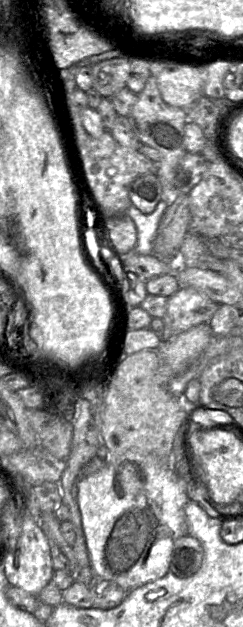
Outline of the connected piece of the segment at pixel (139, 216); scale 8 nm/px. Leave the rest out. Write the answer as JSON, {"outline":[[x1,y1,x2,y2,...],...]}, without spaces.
{"outline":[[161,200,150,214,143,214,132,205,124,212,124,215,131,218,136,228,137,238,134,247,136,253,140,255,152,254,153,240,167,206,168,203]]}

